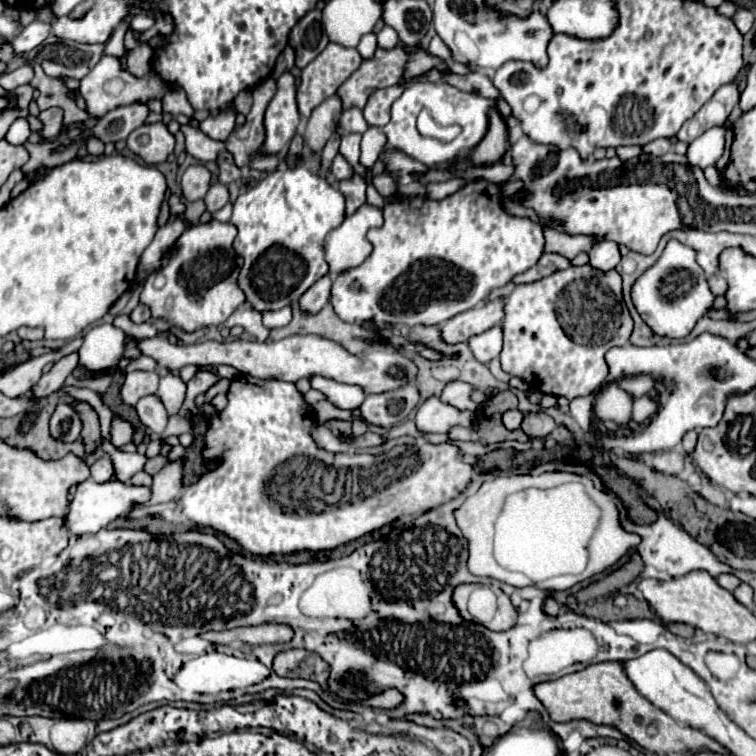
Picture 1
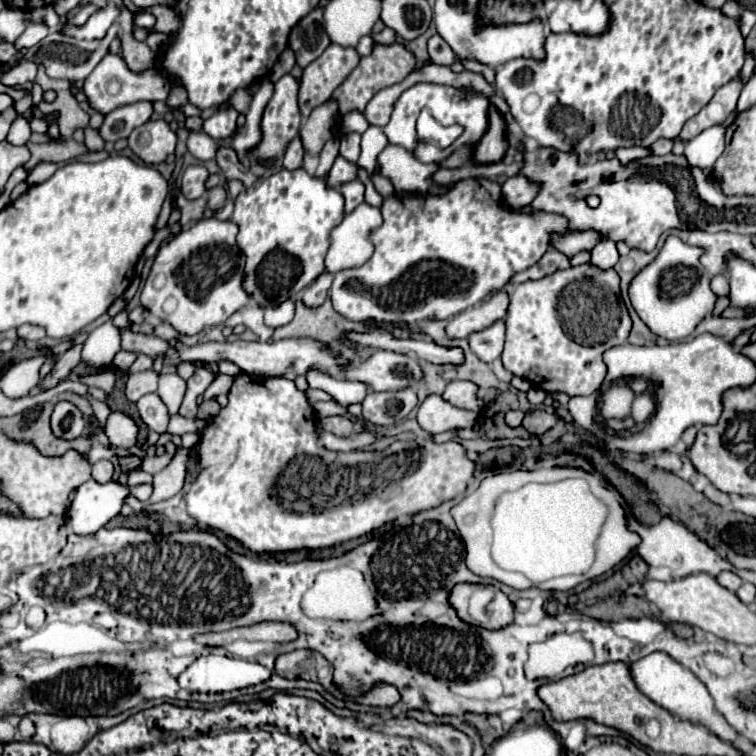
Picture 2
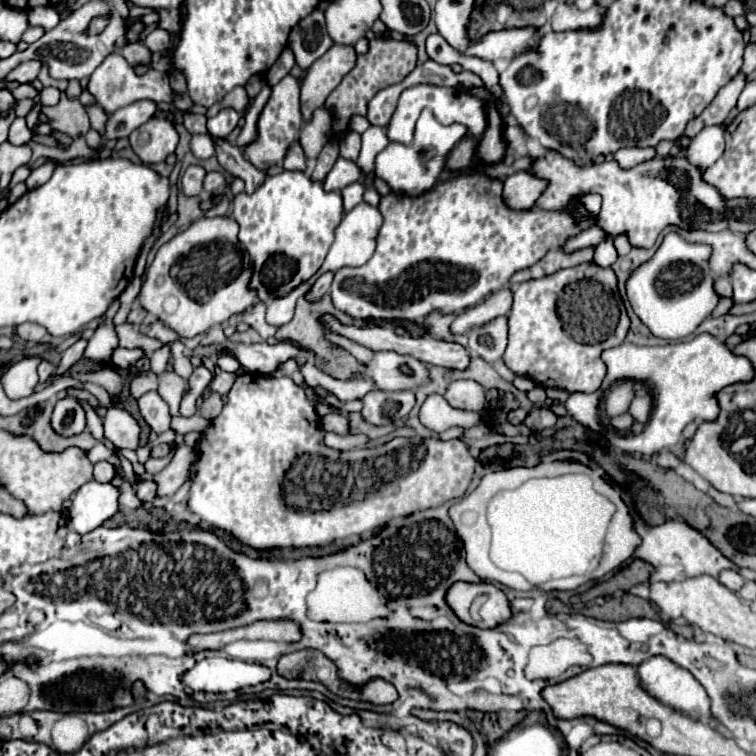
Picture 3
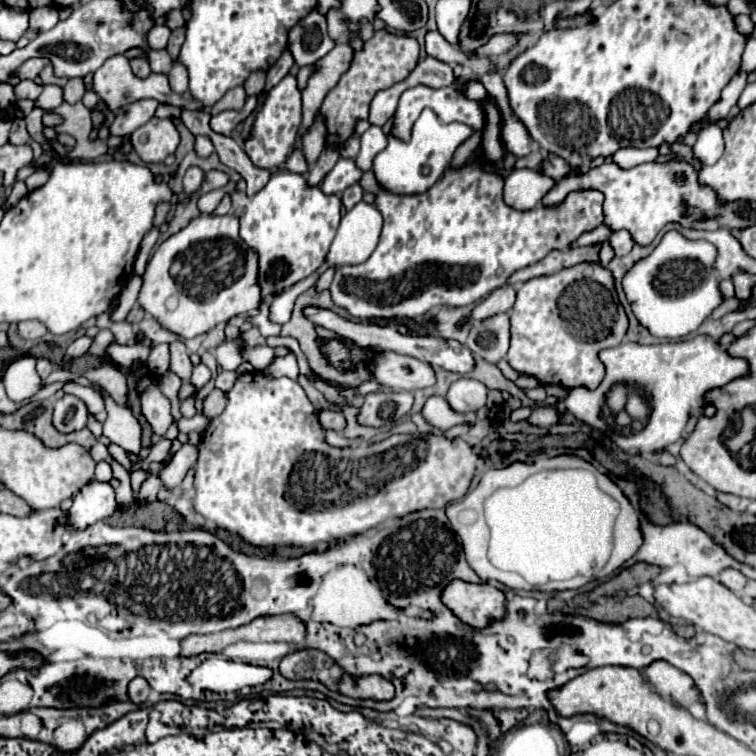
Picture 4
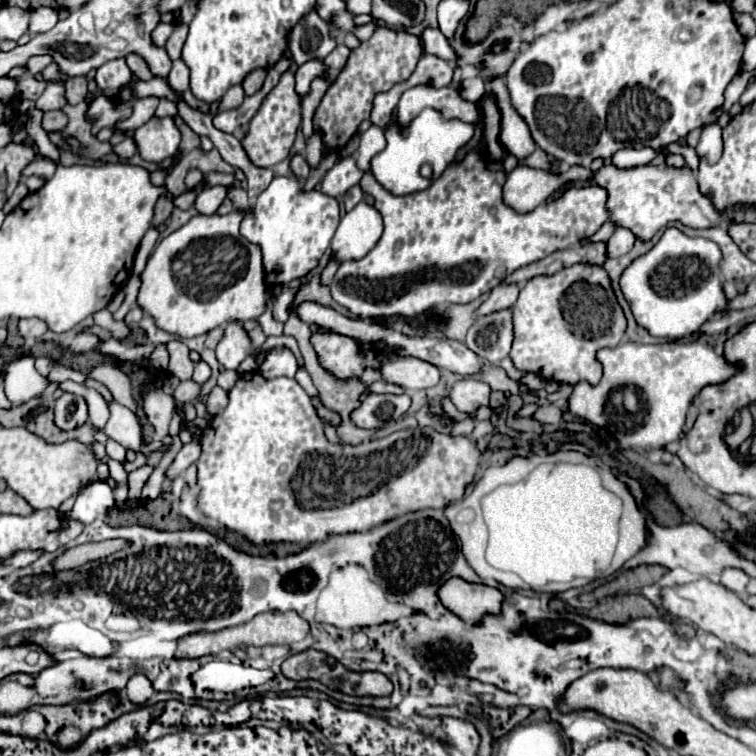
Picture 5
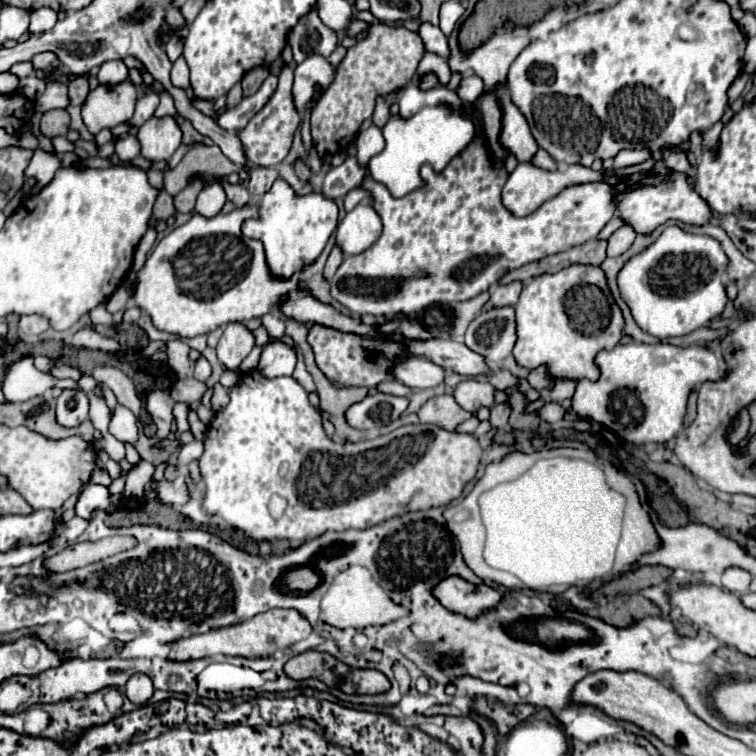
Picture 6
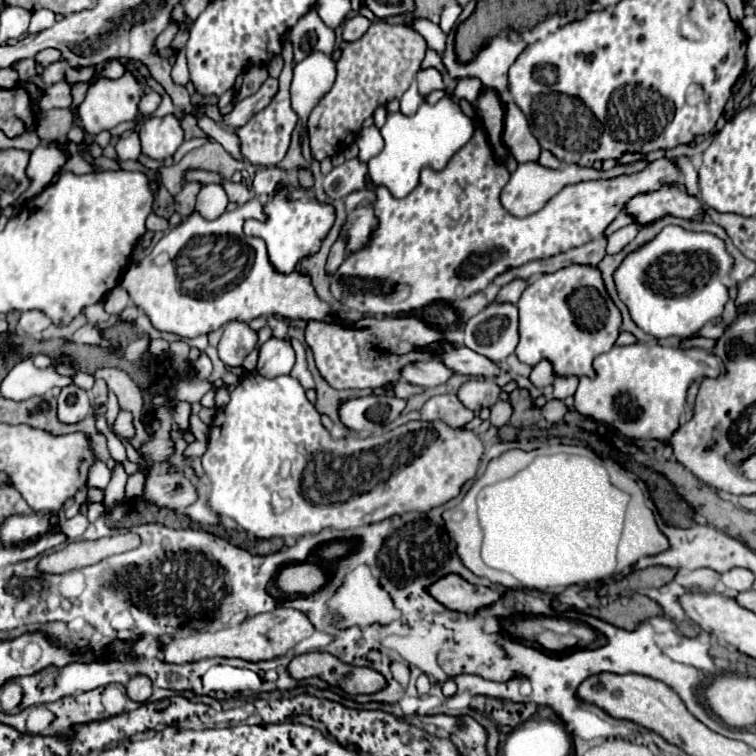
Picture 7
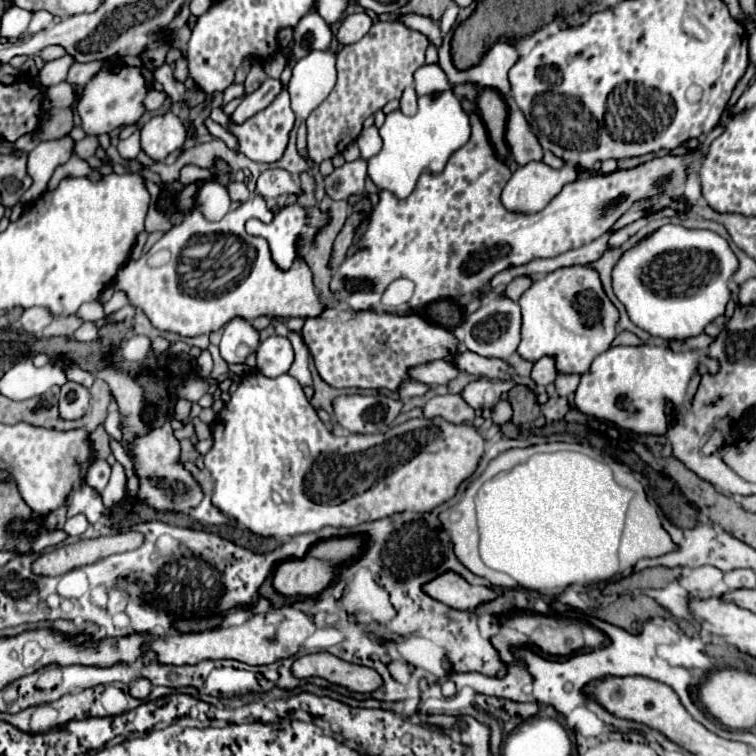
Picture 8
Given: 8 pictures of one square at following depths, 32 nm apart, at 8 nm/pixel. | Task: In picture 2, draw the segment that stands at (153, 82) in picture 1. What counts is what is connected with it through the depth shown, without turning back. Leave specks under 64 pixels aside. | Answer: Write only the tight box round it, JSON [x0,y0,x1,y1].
[82,54,170,114]

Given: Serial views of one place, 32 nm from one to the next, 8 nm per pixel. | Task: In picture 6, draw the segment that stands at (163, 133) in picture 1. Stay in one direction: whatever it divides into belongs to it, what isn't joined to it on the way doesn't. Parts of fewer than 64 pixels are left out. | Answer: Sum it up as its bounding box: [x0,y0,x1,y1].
[136,116,182,162]

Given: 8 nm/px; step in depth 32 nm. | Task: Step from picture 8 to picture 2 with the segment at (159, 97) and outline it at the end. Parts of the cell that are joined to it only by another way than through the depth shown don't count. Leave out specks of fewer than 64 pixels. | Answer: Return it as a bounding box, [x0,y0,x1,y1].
[98,102,152,142]

